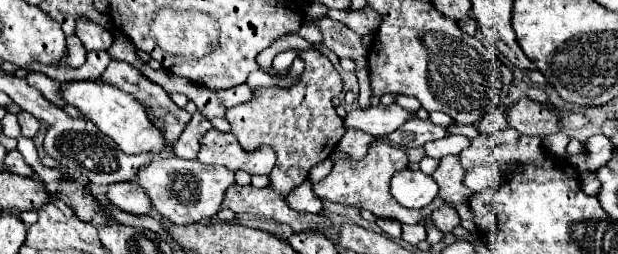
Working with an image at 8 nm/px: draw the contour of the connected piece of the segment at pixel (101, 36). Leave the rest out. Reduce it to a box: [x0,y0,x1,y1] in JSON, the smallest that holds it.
[76,18,112,50]

